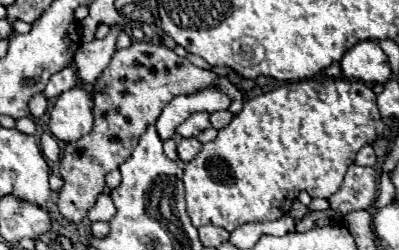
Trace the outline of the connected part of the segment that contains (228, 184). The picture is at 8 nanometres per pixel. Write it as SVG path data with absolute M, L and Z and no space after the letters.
M300 80L250 96L232 122L218 130L216 140L204 144L198 156L184 166L186 212L196 228L214 224L232 232L246 222L272 222L288 214L300 190L308 190L312 198L328 200L340 190L348 166L356 160L356 152L372 144L382 130L376 94L360 80Z

